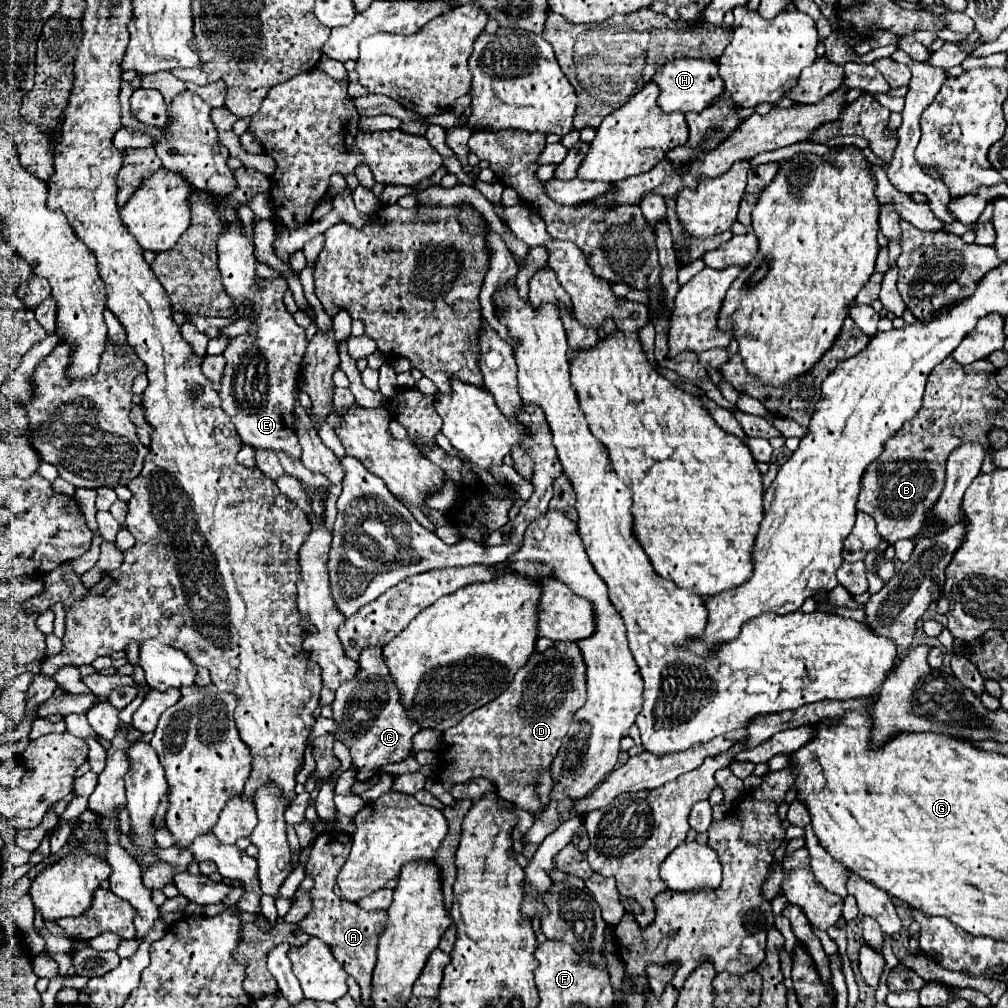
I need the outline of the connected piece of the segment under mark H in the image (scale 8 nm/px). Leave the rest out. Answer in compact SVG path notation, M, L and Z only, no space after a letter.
M682 58L666 62L656 70L652 82L660 88L658 108L662 112L702 112L712 102L712 98L716 98L724 90L724 82L718 74L718 64L712 60Z

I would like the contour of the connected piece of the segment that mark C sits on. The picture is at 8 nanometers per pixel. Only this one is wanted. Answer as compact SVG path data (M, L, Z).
M366 648L360 654L358 664L358 678L354 678L354 682L344 682L336 690L332 708L334 720L340 724L340 728L336 730L338 740L342 740L350 748L356 774L362 774L362 778L358 780L368 780L378 766L388 764L392 760L400 762L410 754L412 736L420 730L420 726L414 726L414 722L406 718L394 680L390 678L390 672L382 662L382 650Z

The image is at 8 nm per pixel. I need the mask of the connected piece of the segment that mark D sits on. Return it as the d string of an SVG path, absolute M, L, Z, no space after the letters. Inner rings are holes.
M554 642L544 652L536 652L530 656L526 666L522 666L510 686L490 704L470 712L462 722L452 726L442 736L442 758L438 764L438 780L450 792L456 784L466 784L474 778L486 778L496 786L500 798L514 802L518 808L534 814L540 810L542 802L536 792L538 778L546 772L560 750L562 738L568 732L572 716L586 702L586 664L576 642Z

